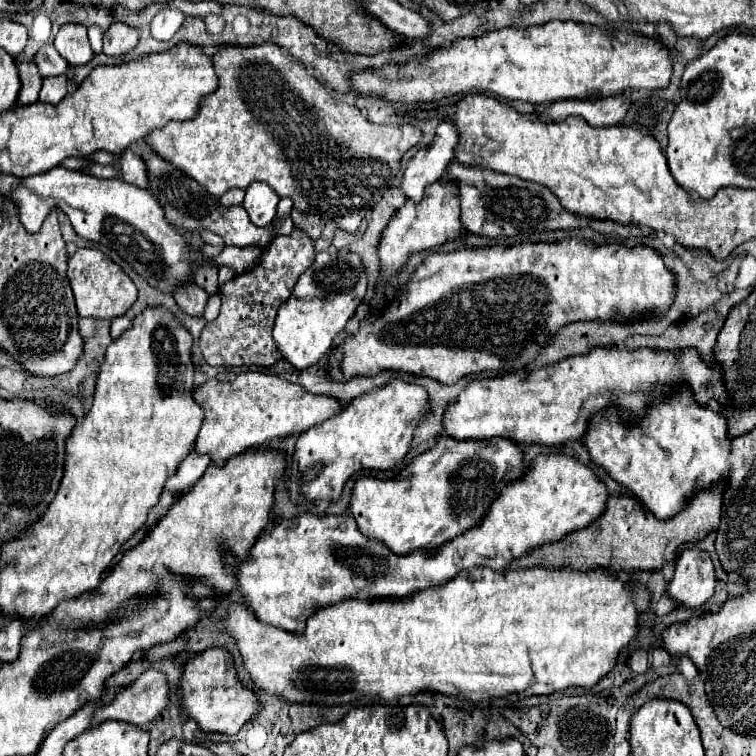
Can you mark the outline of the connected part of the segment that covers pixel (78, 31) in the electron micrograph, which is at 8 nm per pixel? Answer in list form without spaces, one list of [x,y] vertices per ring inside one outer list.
[[[63,25],[55,37],[55,49],[59,55],[67,59],[67,63],[73,65],[83,65],[93,57],[93,51],[87,41],[87,27],[83,25]]]

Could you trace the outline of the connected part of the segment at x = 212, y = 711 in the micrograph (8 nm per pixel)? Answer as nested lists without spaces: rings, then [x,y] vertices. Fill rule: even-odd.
[[[207,649],[197,653],[183,665],[183,675],[177,685],[177,697],[187,719],[197,721],[205,733],[235,735],[257,711],[259,701],[251,689],[245,689],[233,669],[233,659],[225,649]]]

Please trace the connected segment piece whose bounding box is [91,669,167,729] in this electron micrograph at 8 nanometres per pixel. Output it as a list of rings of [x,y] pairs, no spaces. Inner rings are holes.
[[[149,669],[135,683],[119,689],[119,693],[113,697],[113,701],[97,705],[95,711],[93,711],[93,717],[91,717],[91,725],[99,725],[99,723],[105,723],[105,721],[113,719],[113,721],[123,721],[123,723],[137,725],[141,729],[149,729],[151,721],[161,715],[165,705],[167,705],[167,681],[165,681],[165,675],[155,671],[155,669]]]

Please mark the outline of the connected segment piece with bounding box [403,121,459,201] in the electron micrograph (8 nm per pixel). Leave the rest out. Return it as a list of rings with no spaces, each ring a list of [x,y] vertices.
[[[441,121],[436,129],[431,145],[421,147],[415,157],[409,159],[403,173],[405,197],[413,201],[423,199],[425,185],[443,177],[447,163],[455,157],[455,147],[459,143],[459,129],[453,121]]]

